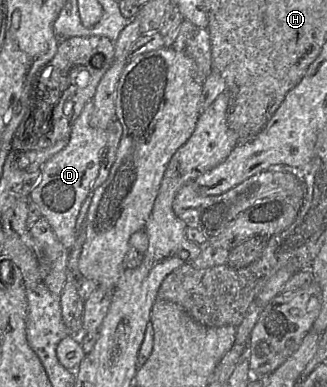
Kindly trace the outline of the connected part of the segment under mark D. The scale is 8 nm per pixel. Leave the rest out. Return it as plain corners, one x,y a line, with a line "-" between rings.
93,101
85,104
71,126
67,145
42,166
40,182
29,195
29,200
34,201
39,206
42,217
47,220
58,240
69,250
76,241
75,227
80,208
90,190
91,184
99,174
101,152
107,143
107,131
93,128
90,125
93,109

